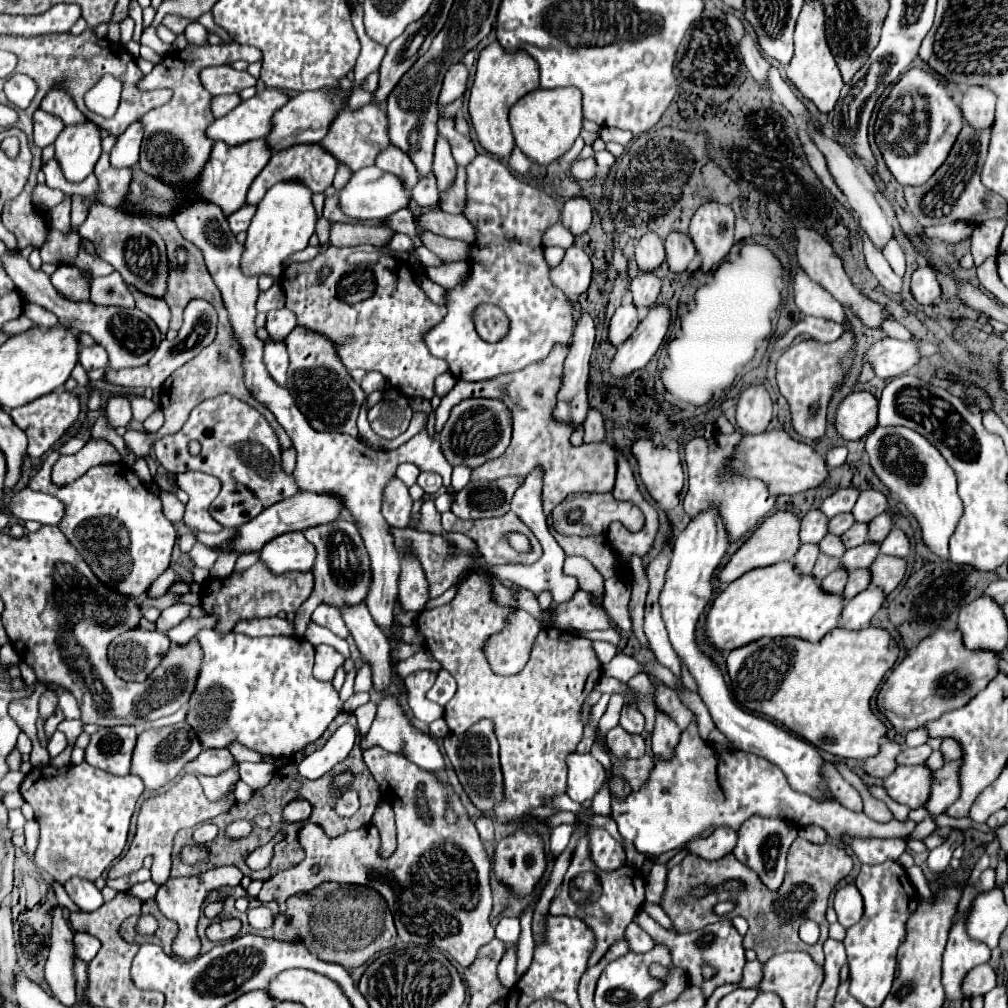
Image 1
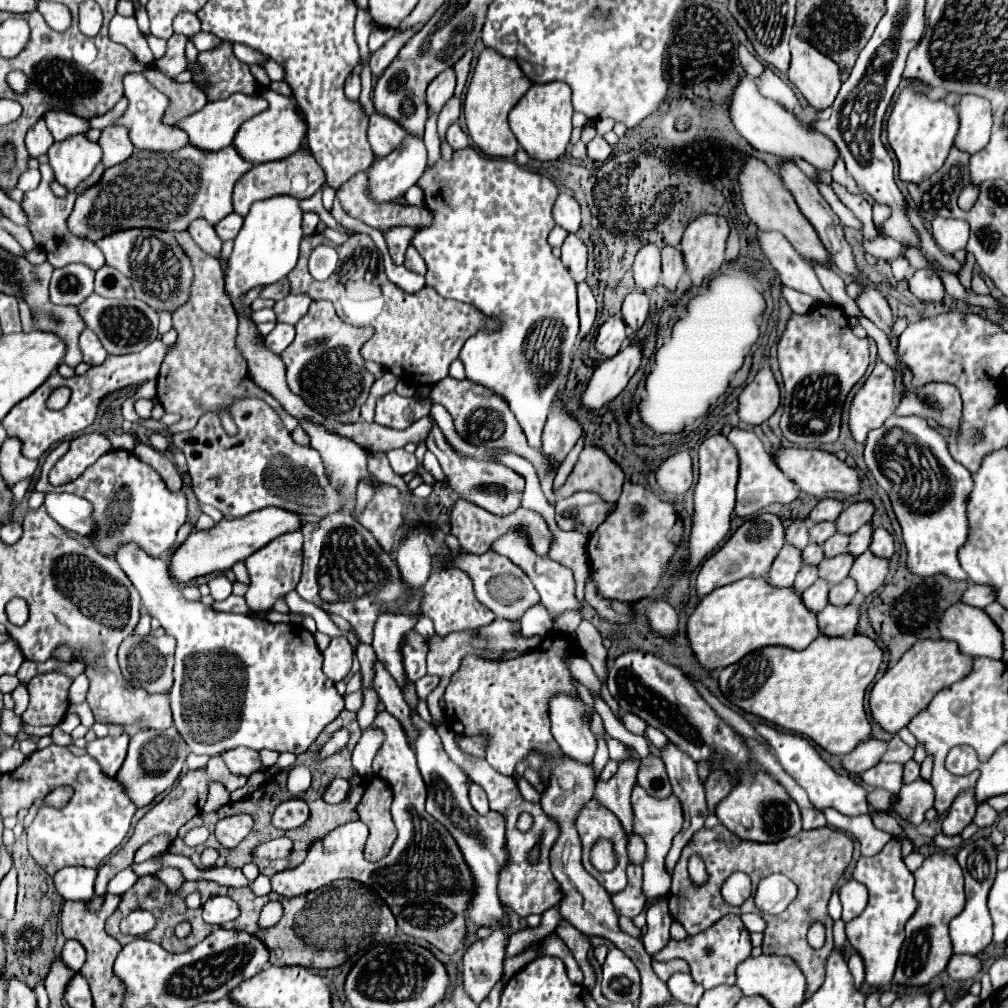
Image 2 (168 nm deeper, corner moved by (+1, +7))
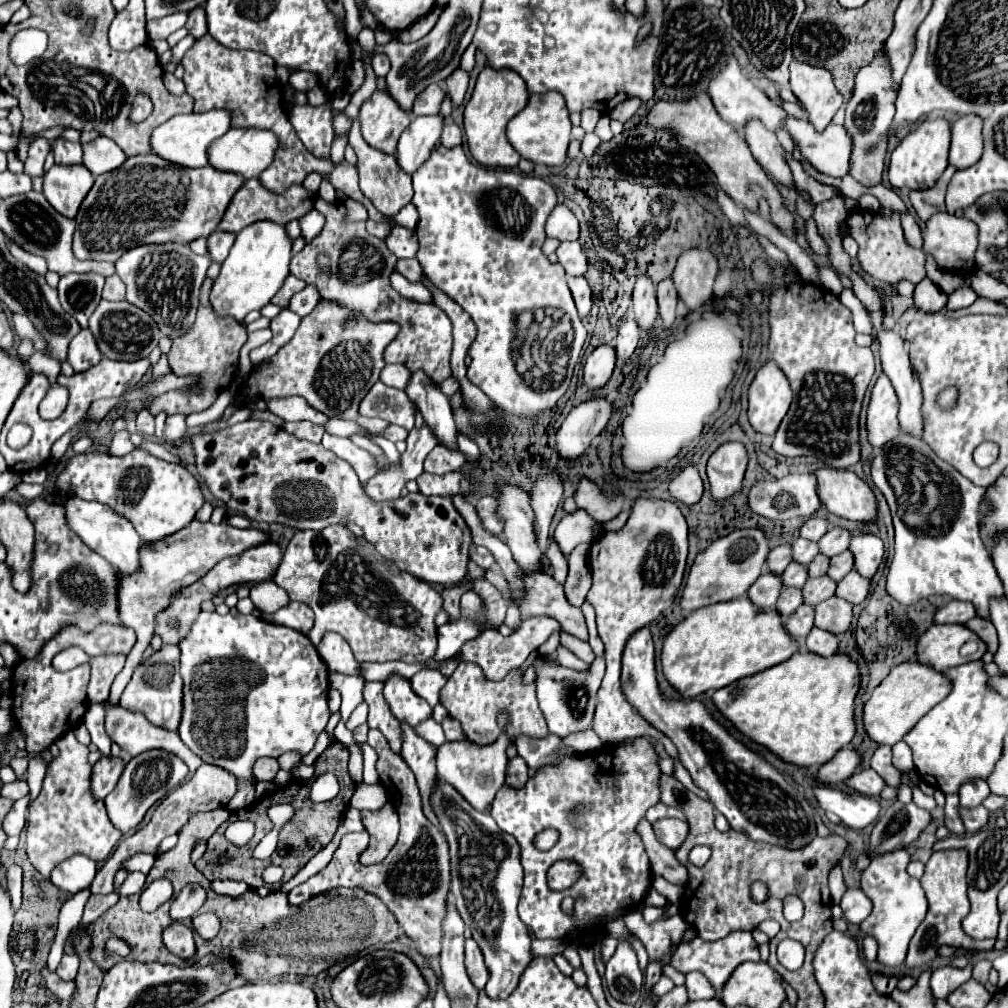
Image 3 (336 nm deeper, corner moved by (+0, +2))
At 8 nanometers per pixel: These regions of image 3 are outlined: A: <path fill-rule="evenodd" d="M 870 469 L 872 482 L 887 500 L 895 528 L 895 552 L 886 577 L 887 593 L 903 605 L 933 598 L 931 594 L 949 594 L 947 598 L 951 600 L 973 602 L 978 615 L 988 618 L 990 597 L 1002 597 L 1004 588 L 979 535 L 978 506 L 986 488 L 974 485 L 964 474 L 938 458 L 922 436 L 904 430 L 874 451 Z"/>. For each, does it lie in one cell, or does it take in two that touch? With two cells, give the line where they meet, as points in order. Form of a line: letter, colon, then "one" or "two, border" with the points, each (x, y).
A: one

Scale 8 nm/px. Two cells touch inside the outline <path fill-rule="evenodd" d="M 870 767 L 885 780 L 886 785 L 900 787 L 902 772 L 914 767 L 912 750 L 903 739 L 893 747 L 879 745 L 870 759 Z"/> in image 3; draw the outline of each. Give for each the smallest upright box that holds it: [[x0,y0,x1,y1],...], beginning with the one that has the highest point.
[[892,739,914,773],[870,745,902,787]]

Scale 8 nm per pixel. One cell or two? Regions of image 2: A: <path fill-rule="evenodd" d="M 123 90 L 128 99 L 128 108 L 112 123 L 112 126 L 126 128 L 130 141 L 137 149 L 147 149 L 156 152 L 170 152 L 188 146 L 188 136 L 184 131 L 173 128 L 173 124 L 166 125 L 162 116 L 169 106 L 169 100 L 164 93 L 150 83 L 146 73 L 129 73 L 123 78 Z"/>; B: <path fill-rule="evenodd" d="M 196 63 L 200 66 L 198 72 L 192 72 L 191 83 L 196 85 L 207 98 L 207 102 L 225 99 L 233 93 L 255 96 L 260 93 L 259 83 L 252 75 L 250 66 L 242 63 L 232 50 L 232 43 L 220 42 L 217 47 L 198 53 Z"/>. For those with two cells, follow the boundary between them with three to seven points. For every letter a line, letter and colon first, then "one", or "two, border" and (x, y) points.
A: one
B: one

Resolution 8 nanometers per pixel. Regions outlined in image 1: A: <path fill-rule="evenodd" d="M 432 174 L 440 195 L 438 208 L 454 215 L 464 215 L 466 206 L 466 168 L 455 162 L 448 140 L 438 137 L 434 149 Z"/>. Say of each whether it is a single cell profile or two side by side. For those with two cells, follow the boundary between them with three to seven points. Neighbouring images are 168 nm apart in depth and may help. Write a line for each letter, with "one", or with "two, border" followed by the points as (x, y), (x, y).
A: two, border (458, 166), (455, 172), (455, 179), (441, 196)

